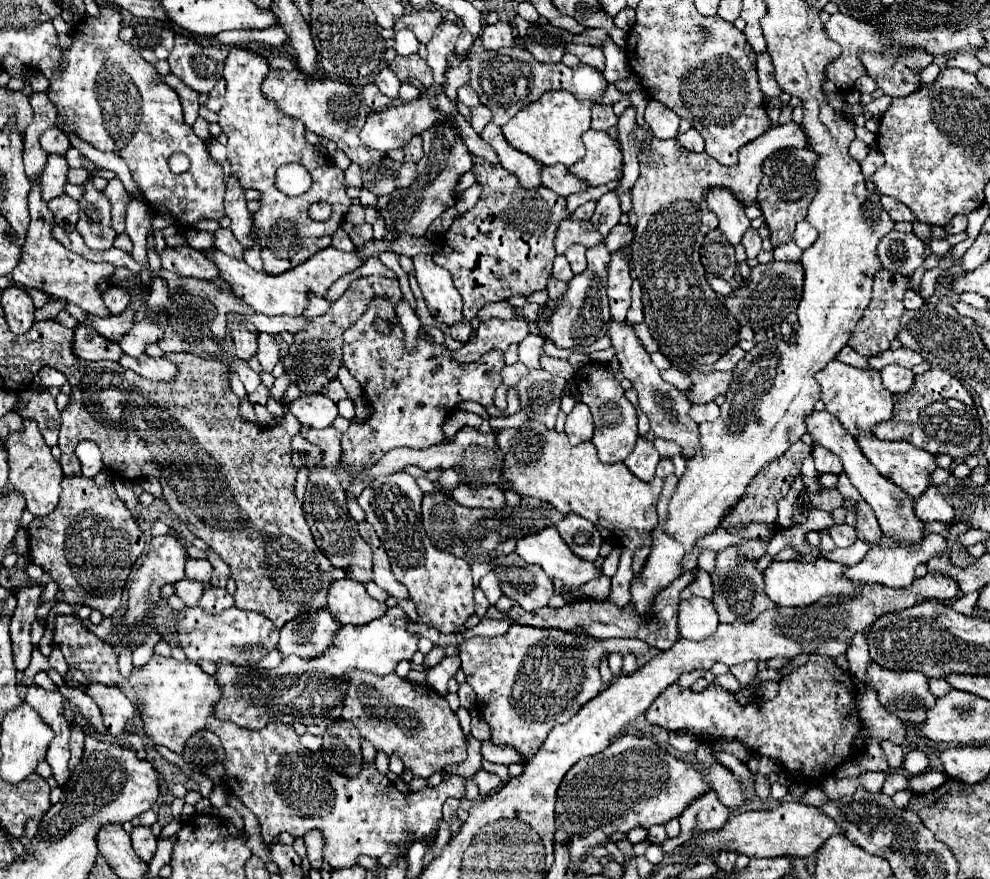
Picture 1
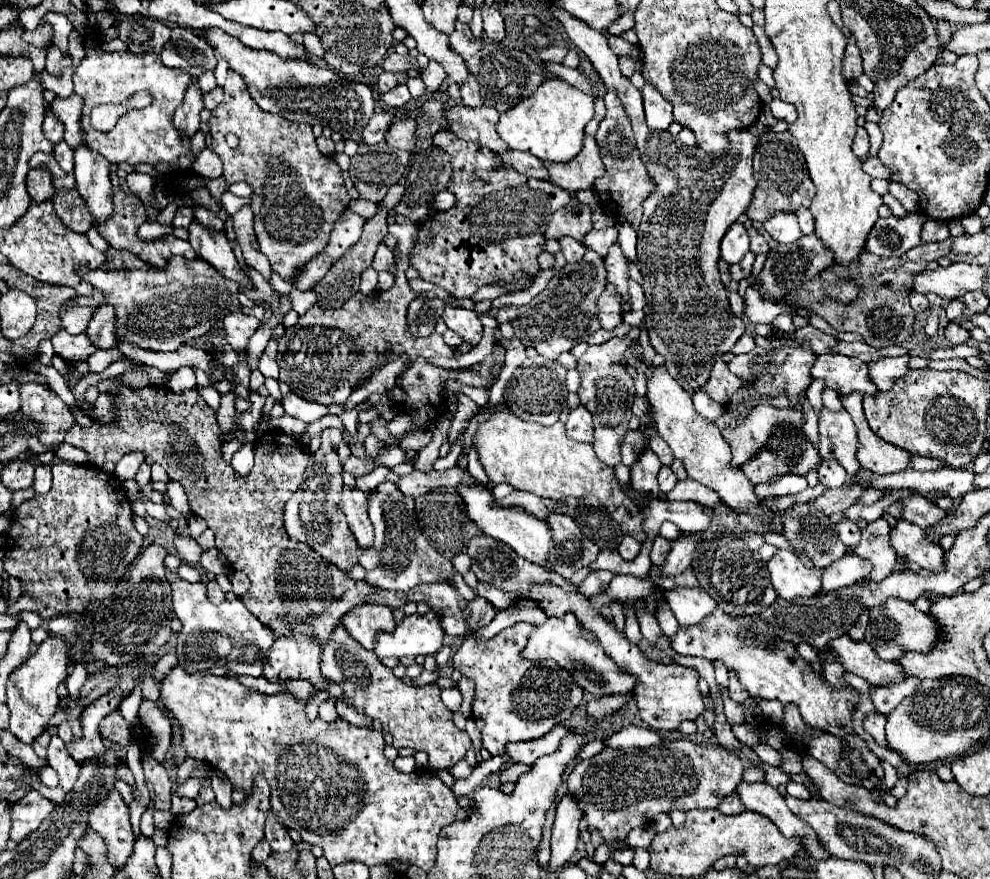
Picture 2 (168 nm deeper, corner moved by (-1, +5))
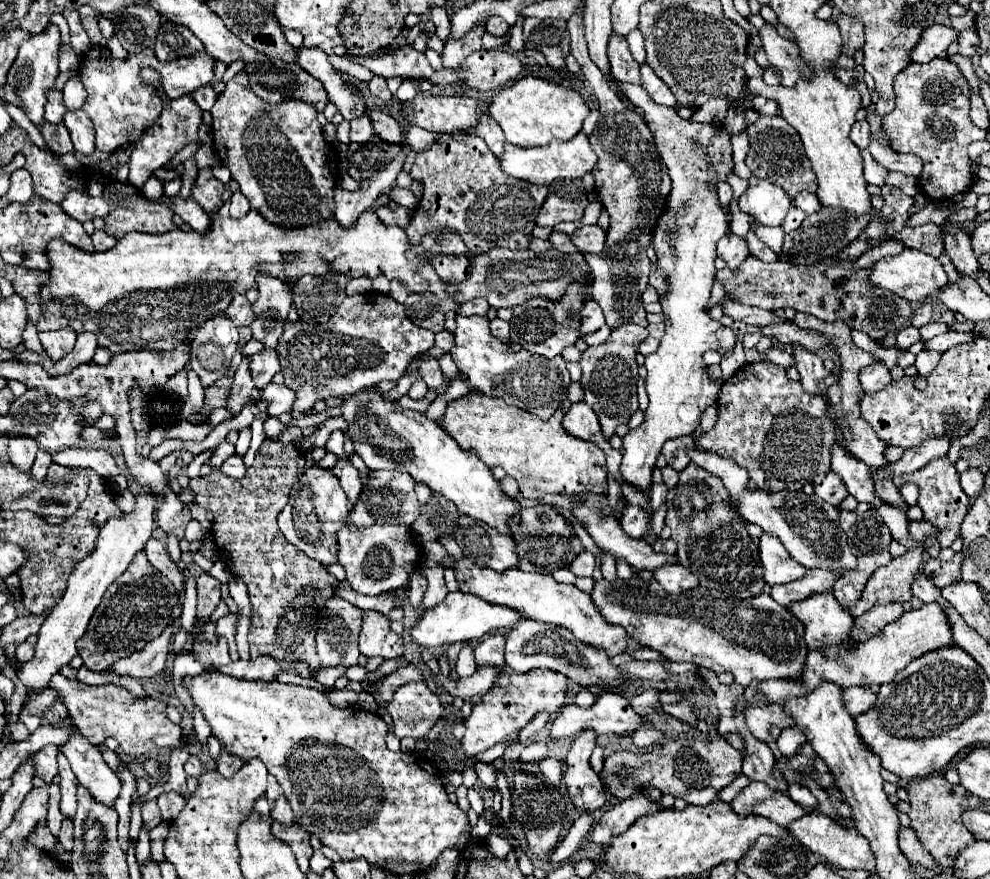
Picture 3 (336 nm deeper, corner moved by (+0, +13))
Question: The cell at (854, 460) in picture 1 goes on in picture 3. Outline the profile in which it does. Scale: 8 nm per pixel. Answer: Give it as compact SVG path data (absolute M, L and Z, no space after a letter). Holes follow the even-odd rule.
M956 553L954 559L950 559L950 561L930 557L924 563L924 573L936 587L944 587L948 583L960 581L960 565L962 565L962 553Z

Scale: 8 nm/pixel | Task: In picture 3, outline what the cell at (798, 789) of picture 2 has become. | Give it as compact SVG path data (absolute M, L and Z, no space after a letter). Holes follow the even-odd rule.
M790 783L790 785L788 785L788 795L790 795L798 805L802 805L804 809L810 809L810 811L816 811L816 809L818 809L816 797L810 793L808 787L804 787L804 785L800 785L800 783Z

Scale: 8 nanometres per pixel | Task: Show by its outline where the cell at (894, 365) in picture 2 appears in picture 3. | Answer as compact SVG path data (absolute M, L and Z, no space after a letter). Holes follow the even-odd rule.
M872 363L860 371L860 385L866 393L874 393L874 391L886 387L890 381L892 381L892 377L884 363Z

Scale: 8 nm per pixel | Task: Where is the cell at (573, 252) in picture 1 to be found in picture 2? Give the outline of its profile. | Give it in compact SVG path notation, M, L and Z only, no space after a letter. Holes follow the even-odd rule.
M571 237L559 239L559 245L561 245L561 253L565 255L567 263L577 263L579 259L583 259L583 255L585 255L585 251L587 251L579 241L575 241L575 239L571 239Z

